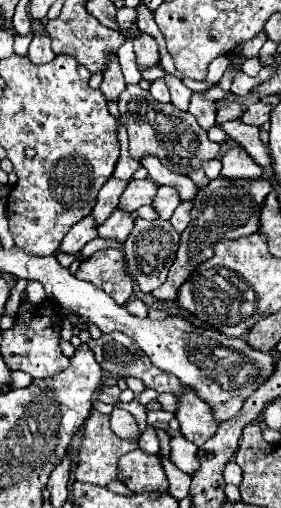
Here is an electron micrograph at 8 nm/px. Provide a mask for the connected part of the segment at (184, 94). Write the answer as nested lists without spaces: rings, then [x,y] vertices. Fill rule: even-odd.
[[[165,72],[165,78],[163,78],[163,80],[165,80],[165,84],[167,84],[169,92],[171,92],[171,102],[173,102],[179,110],[187,110],[193,92],[181,82],[181,78],[177,78],[177,76],[169,74],[169,72]]]

